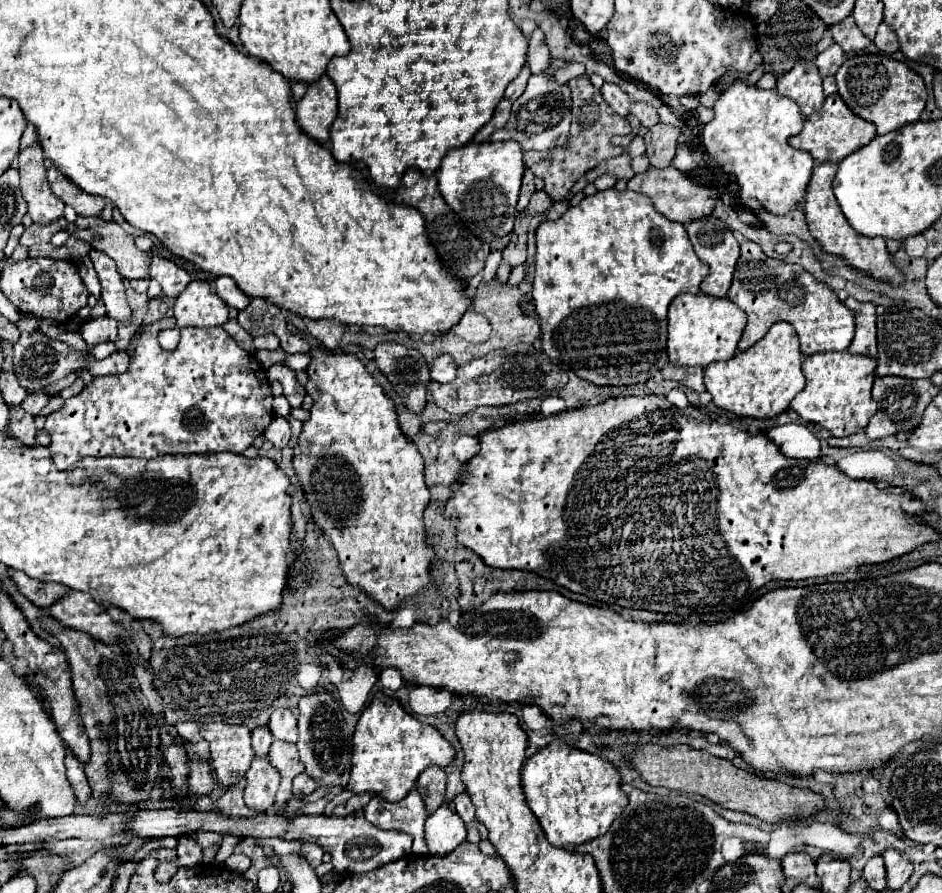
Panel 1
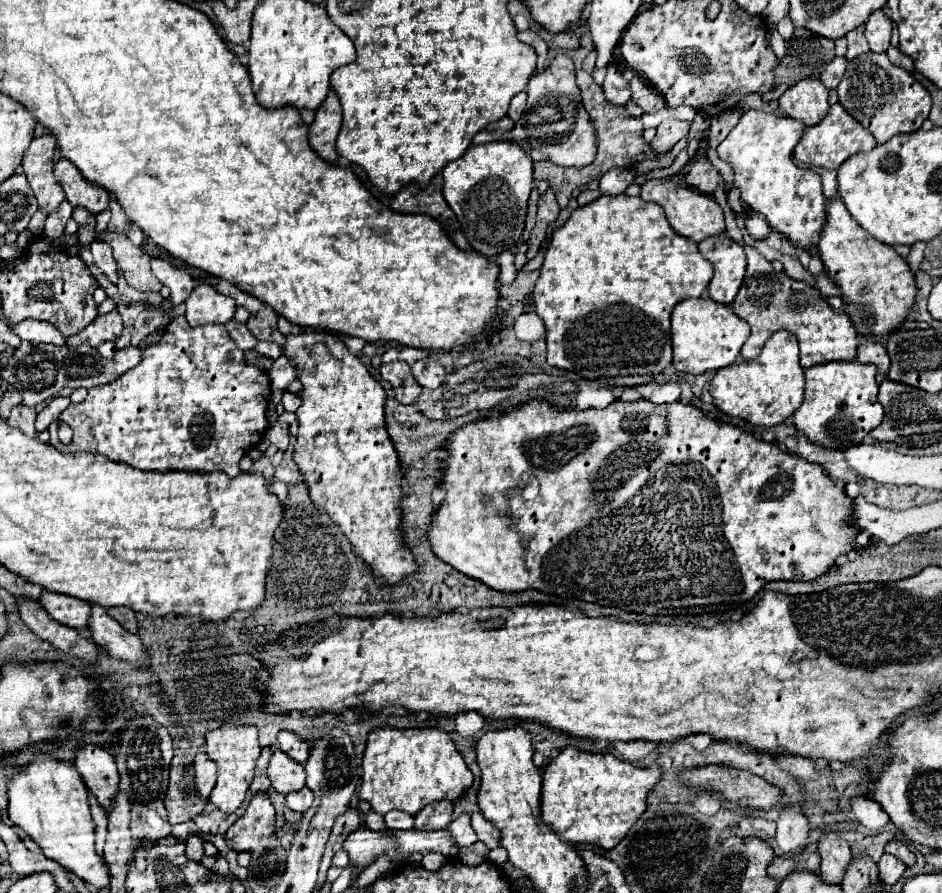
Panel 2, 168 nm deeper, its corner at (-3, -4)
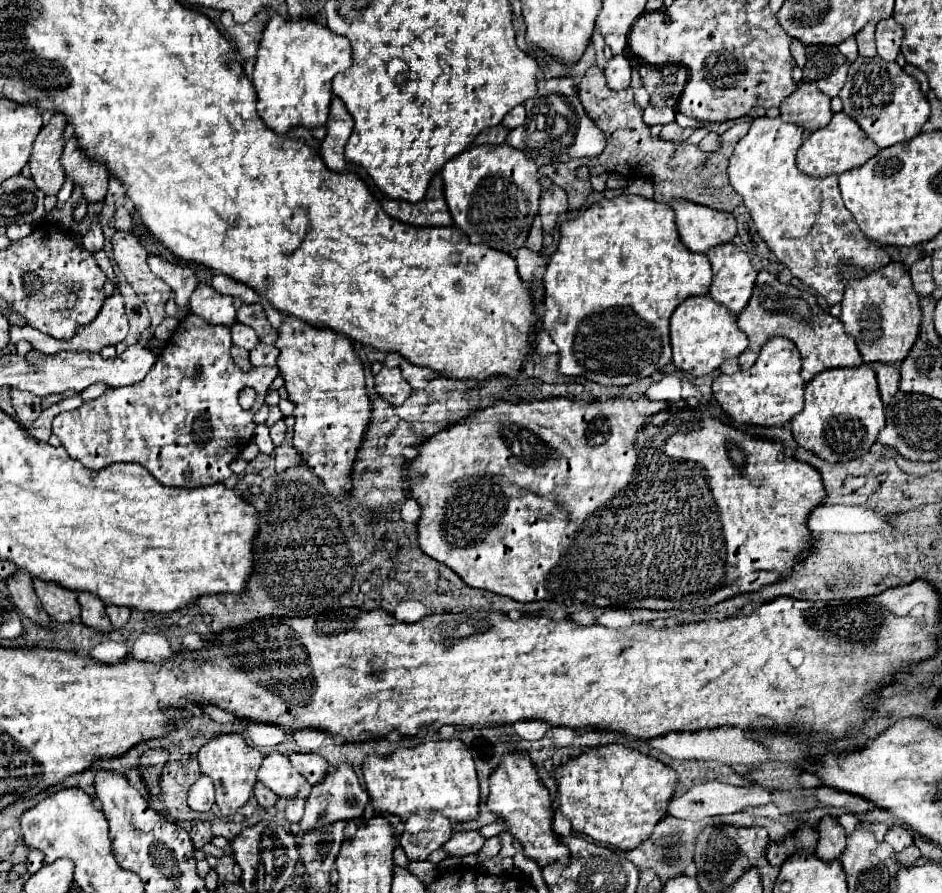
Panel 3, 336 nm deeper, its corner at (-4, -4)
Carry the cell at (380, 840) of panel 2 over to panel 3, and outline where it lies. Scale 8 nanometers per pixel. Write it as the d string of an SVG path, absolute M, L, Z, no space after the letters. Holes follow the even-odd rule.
M461 831L457 835L453 835L443 849L451 855L451 857L465 857L465 855L475 855L483 849L485 845L485 837L481 837L481 833L477 831Z

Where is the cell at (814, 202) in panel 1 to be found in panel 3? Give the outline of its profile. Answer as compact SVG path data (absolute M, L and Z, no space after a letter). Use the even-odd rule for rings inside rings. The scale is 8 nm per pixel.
M891 263L867 277L855 271L855 277L847 279L851 281L847 281L845 297L841 301L841 321L845 325L845 333L855 339L863 363L901 363L909 355L913 341L917 341L921 325L919 297L913 291L909 273L903 265Z

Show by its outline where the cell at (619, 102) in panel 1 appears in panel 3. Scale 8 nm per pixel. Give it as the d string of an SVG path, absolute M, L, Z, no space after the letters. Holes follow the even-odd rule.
M615 55L607 61L605 65L605 77L611 89L621 91L625 87L629 87L631 81L631 61L627 59L627 55Z

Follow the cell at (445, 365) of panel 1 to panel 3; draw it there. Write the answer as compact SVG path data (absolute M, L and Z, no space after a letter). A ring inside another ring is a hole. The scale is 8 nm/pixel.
M401 361L399 369L401 369L401 375L405 377L405 381L407 381L413 389L423 389L423 387L427 387L427 383L429 383L431 379L437 377L435 371L431 371L431 369L427 369L427 367L411 365L409 361Z

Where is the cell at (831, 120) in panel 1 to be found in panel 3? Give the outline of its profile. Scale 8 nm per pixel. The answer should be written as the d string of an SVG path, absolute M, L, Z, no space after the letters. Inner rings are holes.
M835 113L827 127L811 133L809 139L799 147L797 167L811 177L841 175L851 167L859 167L867 163L875 153L879 153L879 147L861 131L861 127L845 113Z

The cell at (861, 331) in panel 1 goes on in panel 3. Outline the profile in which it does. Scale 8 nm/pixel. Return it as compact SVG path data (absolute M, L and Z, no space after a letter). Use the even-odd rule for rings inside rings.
M871 363L871 367L877 373L883 403L889 405L889 401L893 401L893 397L899 391L899 379L901 379L899 369L895 365L885 365L885 363Z

